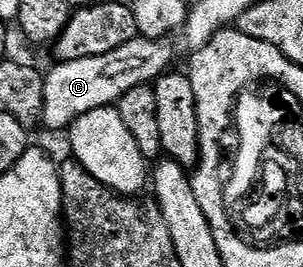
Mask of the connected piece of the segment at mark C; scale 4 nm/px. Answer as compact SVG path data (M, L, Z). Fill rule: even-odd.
M138 36L123 47L109 51L107 55L94 55L94 59L74 59L53 64L53 69L47 70L44 78L43 124L45 126L48 124L52 129L67 130L79 117L86 115L86 111L115 106L116 102L122 99L122 95L126 95L126 91L131 91L134 87L152 85L156 78L173 68L172 56L175 55L176 49L171 45L172 43L168 39L152 40Z

